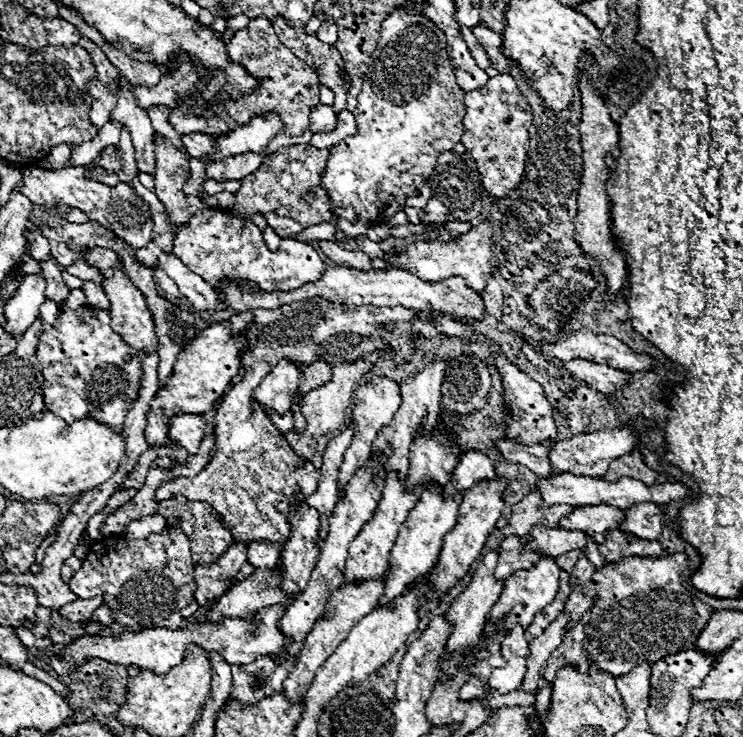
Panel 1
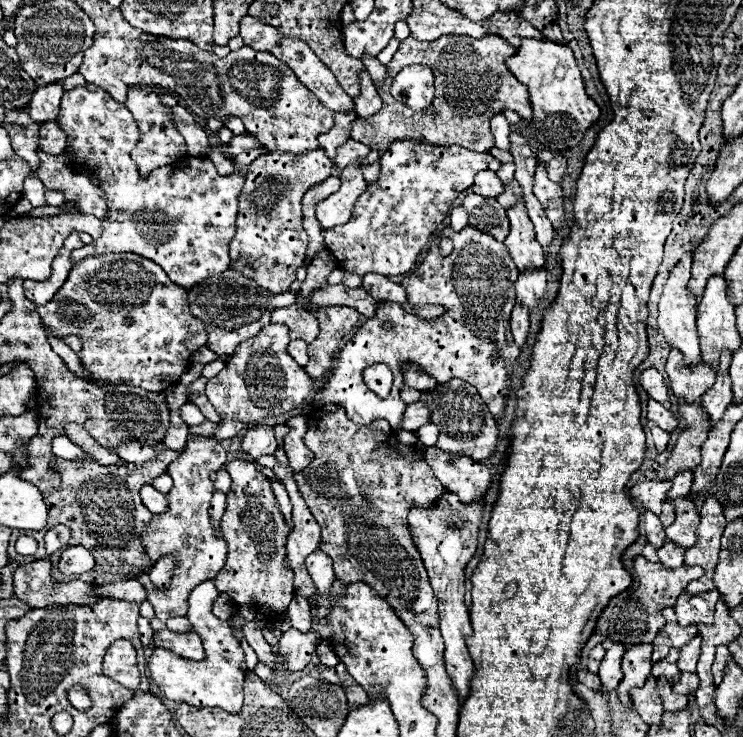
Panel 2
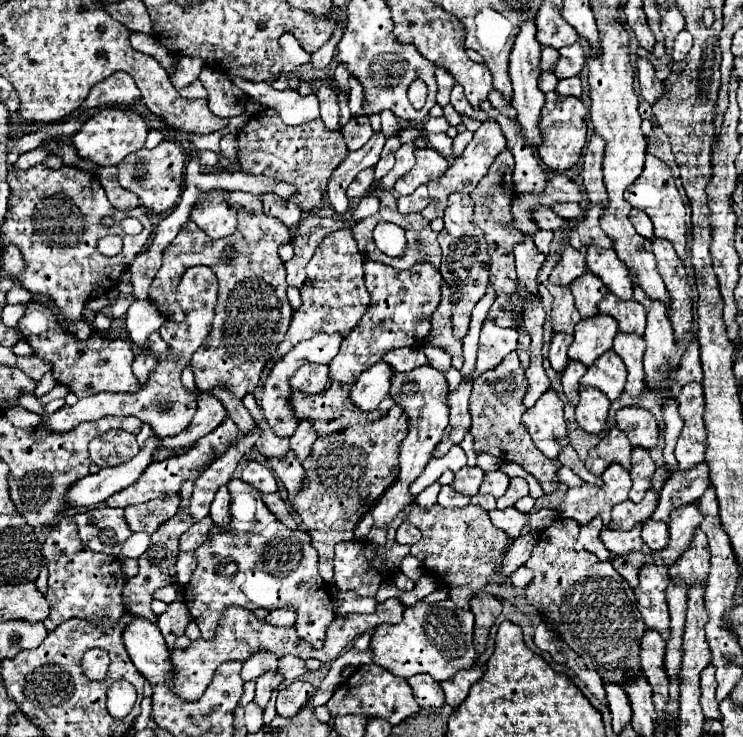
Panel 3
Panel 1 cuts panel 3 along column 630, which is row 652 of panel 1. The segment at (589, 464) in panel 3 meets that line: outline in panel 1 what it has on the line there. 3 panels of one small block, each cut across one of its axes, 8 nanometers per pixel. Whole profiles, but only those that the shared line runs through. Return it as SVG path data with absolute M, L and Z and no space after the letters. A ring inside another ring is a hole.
M492 550L488 552L476 566L474 574L472 574L472 580L466 584L466 588L462 590L460 596L456 596L456 600L450 604L450 610L446 612L448 620L454 624L454 632L450 634L448 638L448 644L444 648L444 656L446 654L452 654L456 650L466 650L470 646L474 646L478 640L480 640L480 632L482 632L482 626L486 622L486 616L490 612L490 608L498 602L500 594L502 594L502 588L504 588L504 580L496 580L494 578L494 568L496 568L496 562L498 562L498 550Z

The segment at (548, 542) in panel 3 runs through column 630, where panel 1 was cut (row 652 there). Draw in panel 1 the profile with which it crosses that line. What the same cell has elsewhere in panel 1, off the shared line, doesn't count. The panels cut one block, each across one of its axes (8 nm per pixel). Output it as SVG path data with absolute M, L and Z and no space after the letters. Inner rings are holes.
M682 552L660 558L624 558L618 564L606 566L606 570L614 570L614 576L594 572L582 590L594 596L590 624L584 628L584 648L614 678L624 676L640 662L654 664L664 656L692 648L714 614L712 606L684 588L688 556Z

